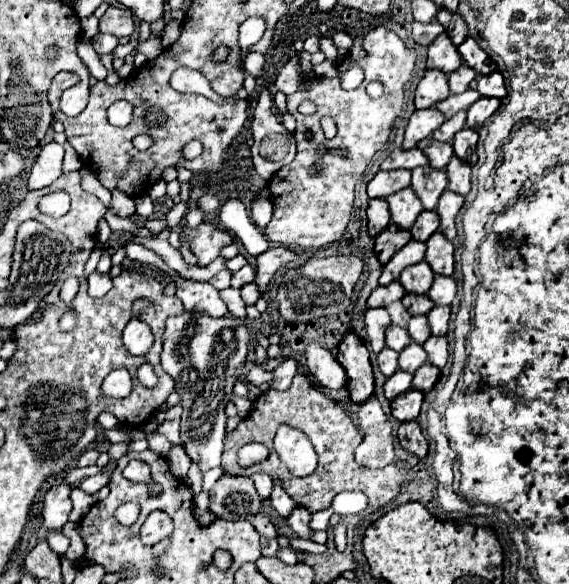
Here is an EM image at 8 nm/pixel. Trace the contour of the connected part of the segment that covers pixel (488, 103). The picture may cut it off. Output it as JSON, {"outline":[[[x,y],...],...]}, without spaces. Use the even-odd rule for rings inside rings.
{"outline":[[[479,98],[469,110],[467,110],[467,126],[471,130],[479,130],[483,122],[497,112],[501,102],[497,98]]]}

